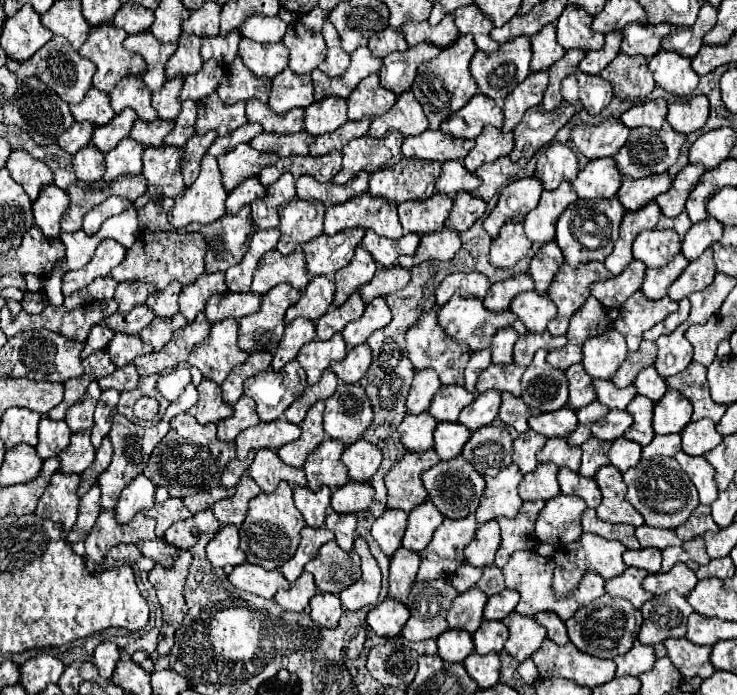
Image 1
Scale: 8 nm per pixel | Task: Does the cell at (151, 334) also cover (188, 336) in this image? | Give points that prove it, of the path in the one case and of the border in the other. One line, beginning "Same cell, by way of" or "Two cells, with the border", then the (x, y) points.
Two cells, with the border (152, 352), (160, 351), (165, 347), (171, 340), (174, 332), (181, 330), (181, 327), (184, 327), (184, 324), (188, 322)

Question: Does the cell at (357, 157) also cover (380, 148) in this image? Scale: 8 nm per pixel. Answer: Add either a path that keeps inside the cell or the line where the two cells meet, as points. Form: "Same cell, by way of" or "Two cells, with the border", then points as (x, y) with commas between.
Same cell, by way of (370, 157)

